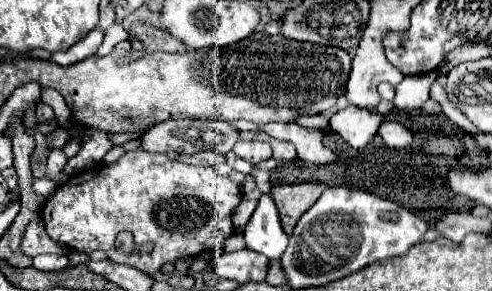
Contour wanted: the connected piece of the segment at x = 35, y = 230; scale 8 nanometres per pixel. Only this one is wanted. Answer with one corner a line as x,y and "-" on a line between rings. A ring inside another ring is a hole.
41,218
37,220
31,220
25,228
25,234
21,238
21,244
19,244
21,252
25,256
37,256
37,254
43,254
43,252
55,252
55,254
67,254
67,248
57,244
55,240
49,238
49,234
45,231
44,222

